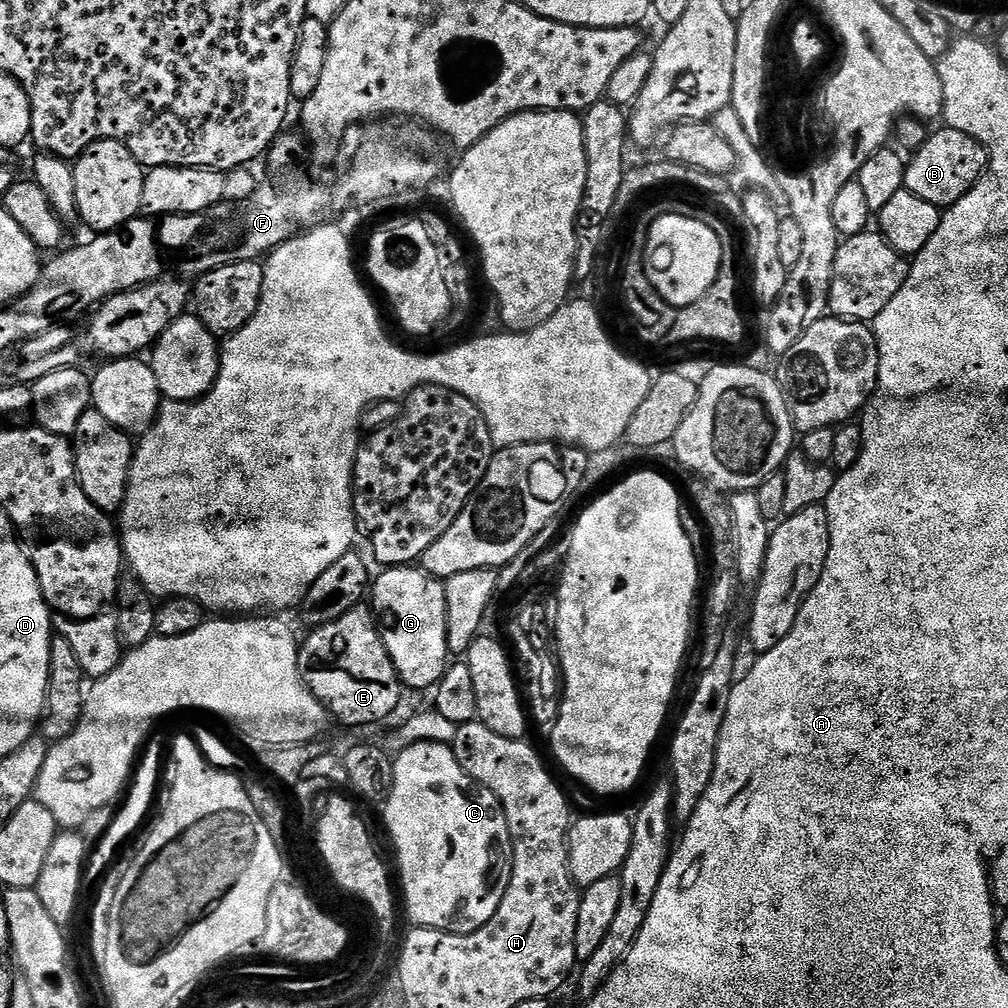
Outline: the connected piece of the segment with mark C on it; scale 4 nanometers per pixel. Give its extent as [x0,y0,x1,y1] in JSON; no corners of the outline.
[382,742,512,936]

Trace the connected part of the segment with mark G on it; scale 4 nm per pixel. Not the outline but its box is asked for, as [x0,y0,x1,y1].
[370,566,450,688]

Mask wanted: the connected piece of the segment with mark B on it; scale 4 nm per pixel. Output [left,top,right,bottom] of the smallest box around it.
[904,128,989,210]

